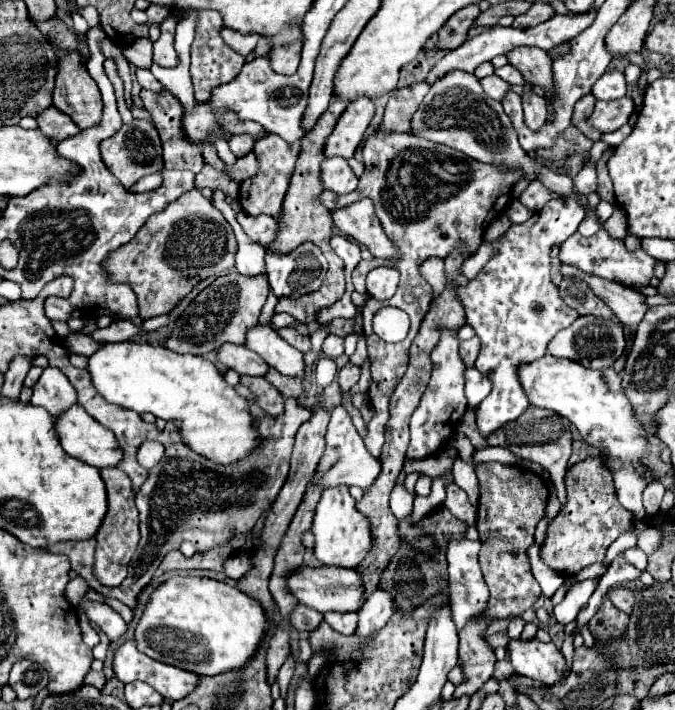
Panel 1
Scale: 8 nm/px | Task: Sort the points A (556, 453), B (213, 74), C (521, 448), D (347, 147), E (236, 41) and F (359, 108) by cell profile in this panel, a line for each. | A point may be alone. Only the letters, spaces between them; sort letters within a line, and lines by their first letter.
A C
B
D F
E

